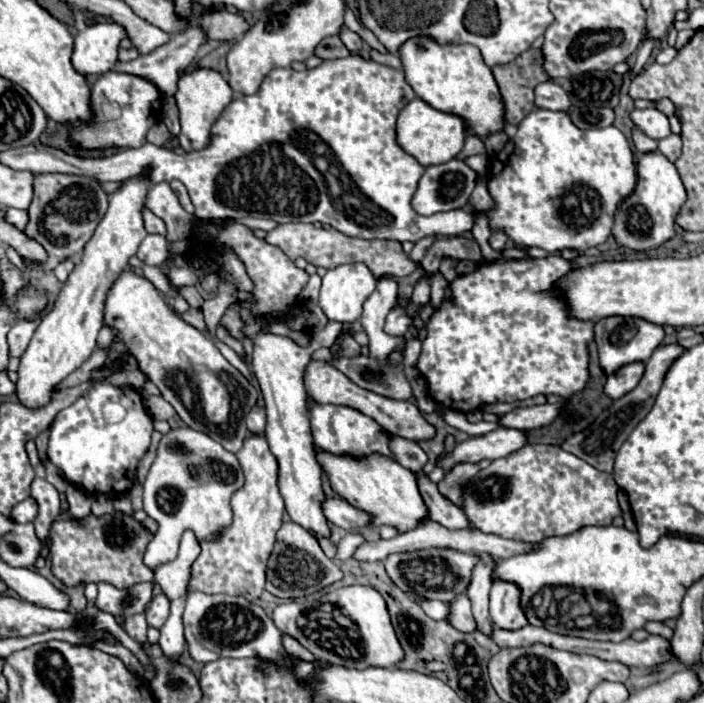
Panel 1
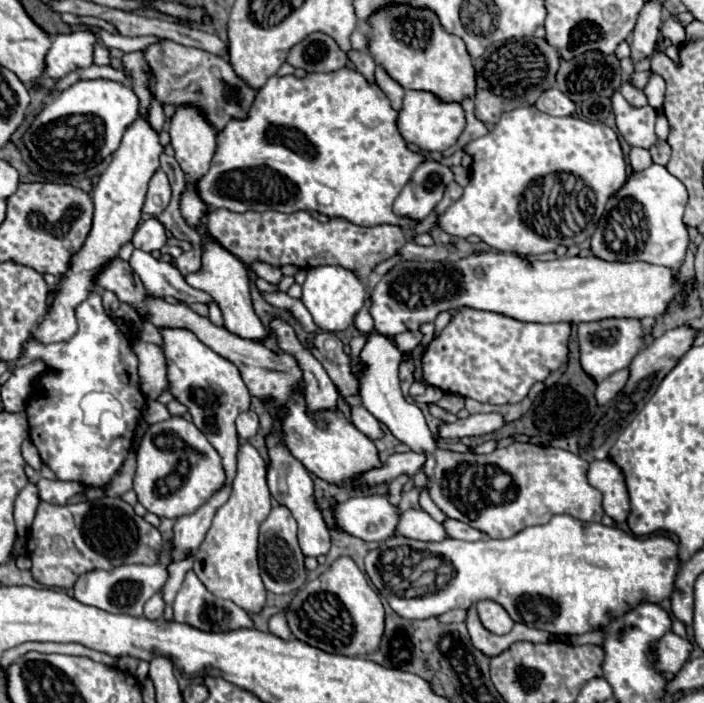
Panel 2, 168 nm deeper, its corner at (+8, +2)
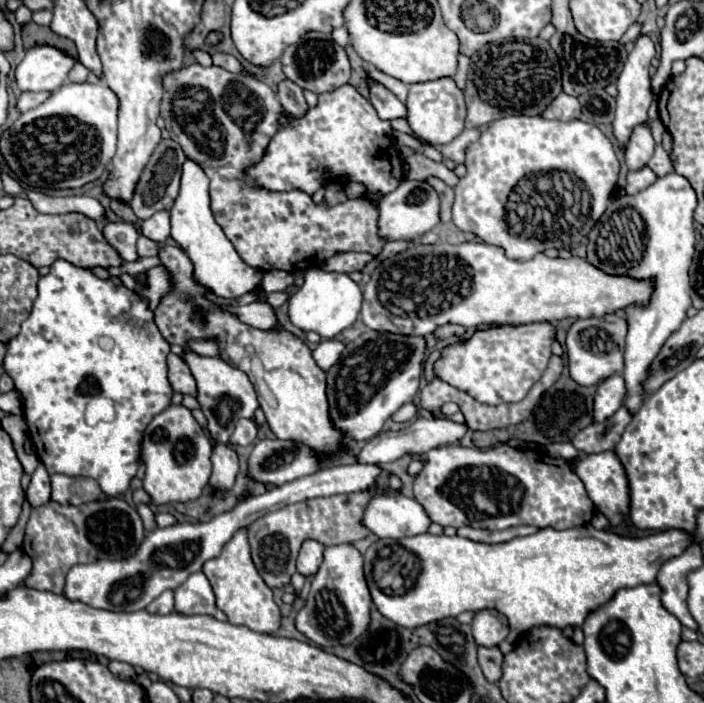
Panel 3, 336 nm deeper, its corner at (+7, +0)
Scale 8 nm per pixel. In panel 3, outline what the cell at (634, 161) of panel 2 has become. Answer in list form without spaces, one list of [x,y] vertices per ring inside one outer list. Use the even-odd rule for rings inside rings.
[[[644,166],[644,168],[640,168],[640,170],[628,172],[626,178],[628,178],[626,192],[628,192],[628,194],[636,194],[636,192],[644,190],[646,186],[650,186],[650,184],[656,180],[656,174],[654,174],[648,166]]]

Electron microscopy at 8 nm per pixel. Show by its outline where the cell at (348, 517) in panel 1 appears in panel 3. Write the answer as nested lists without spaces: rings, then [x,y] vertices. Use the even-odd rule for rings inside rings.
[[[402,494],[374,496],[364,508],[362,524],[378,538],[406,538],[426,532],[430,518],[416,500]]]

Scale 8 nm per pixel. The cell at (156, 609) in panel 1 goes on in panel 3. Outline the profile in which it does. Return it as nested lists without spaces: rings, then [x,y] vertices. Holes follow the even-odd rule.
[[[166,590],[156,600],[152,600],[146,606],[146,610],[150,614],[170,614],[170,612],[174,612],[174,594],[172,594],[172,590]]]

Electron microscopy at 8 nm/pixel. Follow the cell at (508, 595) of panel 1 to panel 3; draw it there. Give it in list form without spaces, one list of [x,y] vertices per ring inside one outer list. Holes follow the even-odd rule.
[[[480,610],[474,614],[472,634],[478,646],[496,646],[508,636],[508,618],[498,610]]]

